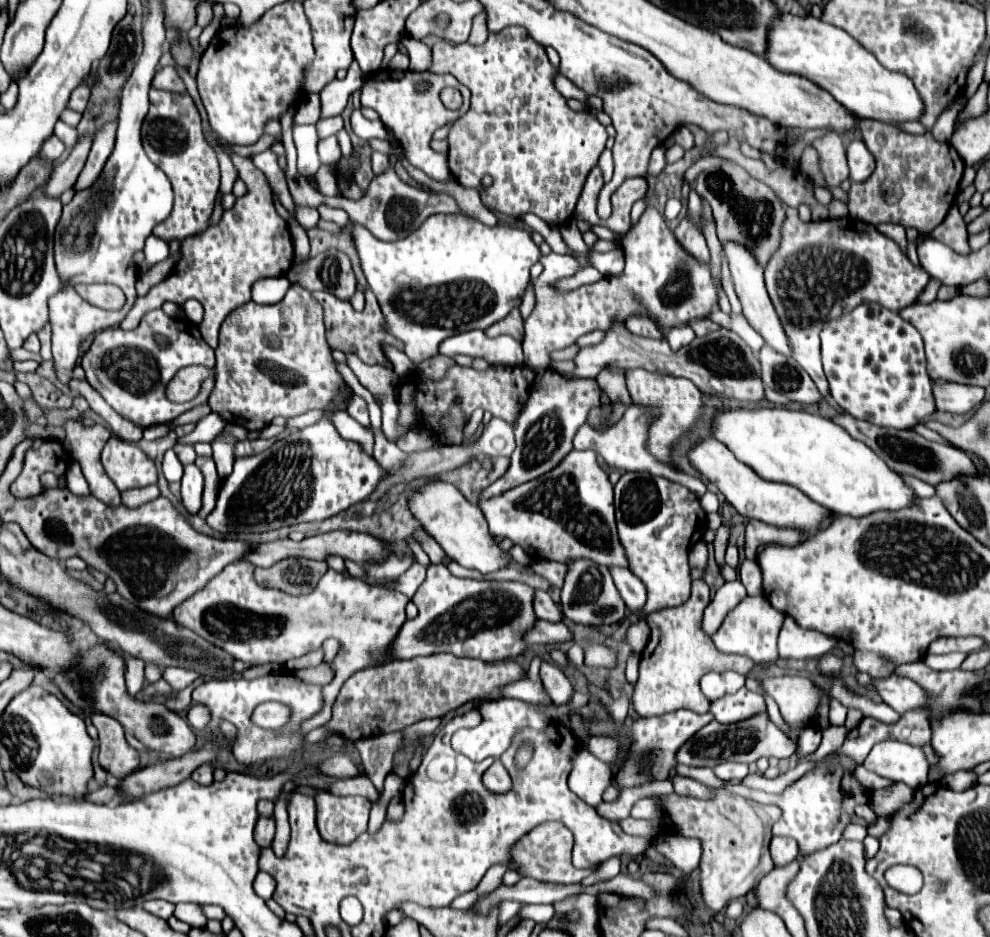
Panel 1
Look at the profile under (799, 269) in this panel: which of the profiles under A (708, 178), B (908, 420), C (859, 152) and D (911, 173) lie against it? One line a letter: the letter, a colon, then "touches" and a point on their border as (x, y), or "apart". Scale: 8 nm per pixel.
A: touches (780, 232)
B: touches (835, 319)
C: apart
D: touches (862, 220)

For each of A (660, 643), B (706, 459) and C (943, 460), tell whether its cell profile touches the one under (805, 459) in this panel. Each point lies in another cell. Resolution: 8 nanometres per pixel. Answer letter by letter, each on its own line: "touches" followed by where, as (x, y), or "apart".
A: apart
B: touches (770, 480)
C: touches (866, 445)

